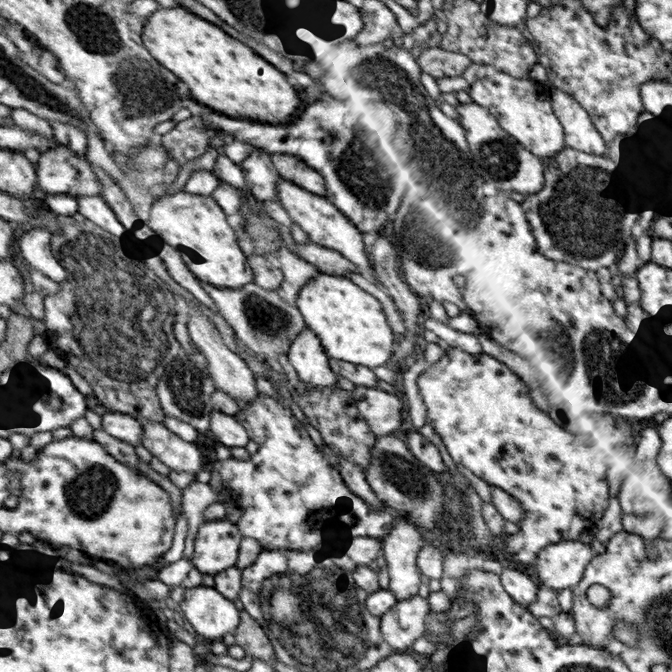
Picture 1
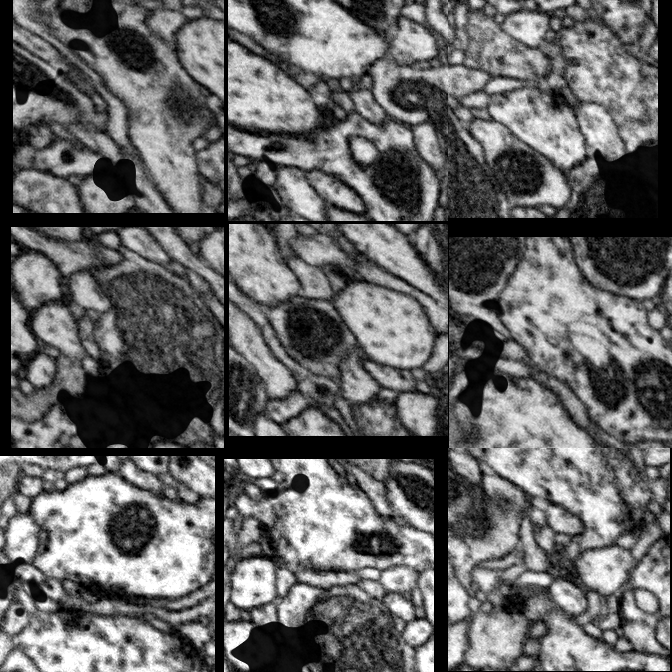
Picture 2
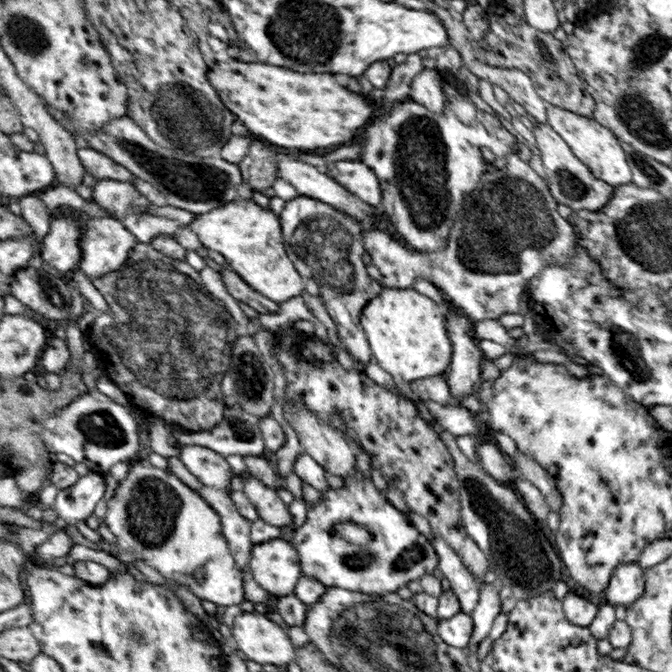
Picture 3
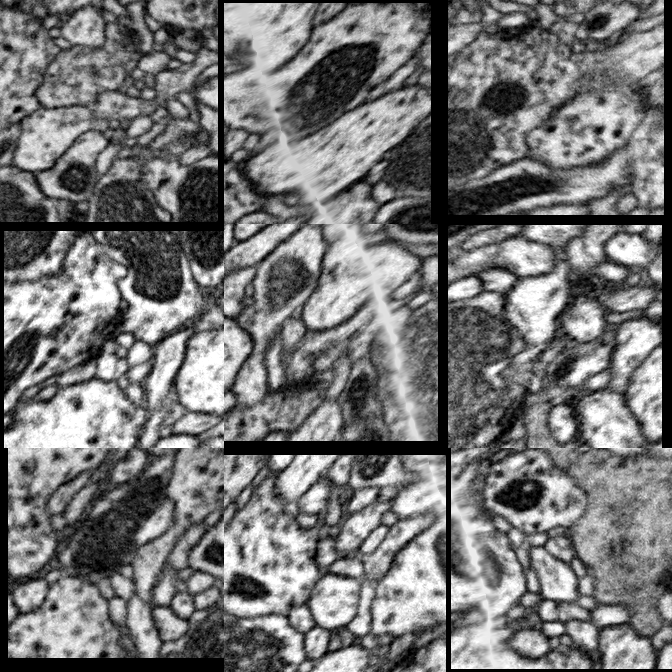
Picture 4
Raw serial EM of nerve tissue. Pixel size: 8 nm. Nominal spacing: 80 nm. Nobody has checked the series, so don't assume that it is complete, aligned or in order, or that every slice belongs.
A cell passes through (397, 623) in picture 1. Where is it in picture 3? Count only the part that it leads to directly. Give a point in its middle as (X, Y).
(490, 606)

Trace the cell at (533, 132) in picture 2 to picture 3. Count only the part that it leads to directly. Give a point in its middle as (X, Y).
(594, 145)

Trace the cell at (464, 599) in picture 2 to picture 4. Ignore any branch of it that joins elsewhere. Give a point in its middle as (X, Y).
(213, 463)

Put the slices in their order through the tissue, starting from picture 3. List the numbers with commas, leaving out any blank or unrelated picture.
3, 4, 1, 2

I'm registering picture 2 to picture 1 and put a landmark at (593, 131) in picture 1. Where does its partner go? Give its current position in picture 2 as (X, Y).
(618, 142)

